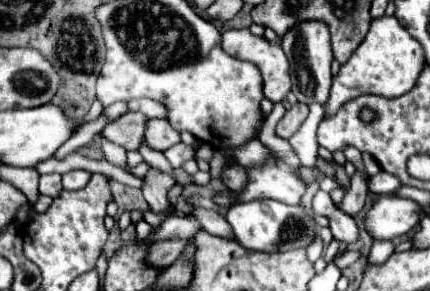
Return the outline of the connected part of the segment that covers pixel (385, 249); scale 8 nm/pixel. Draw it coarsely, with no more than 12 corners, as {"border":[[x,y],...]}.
{"border":[[373,242],[367,260],[385,262],[393,254],[393,242]]}

